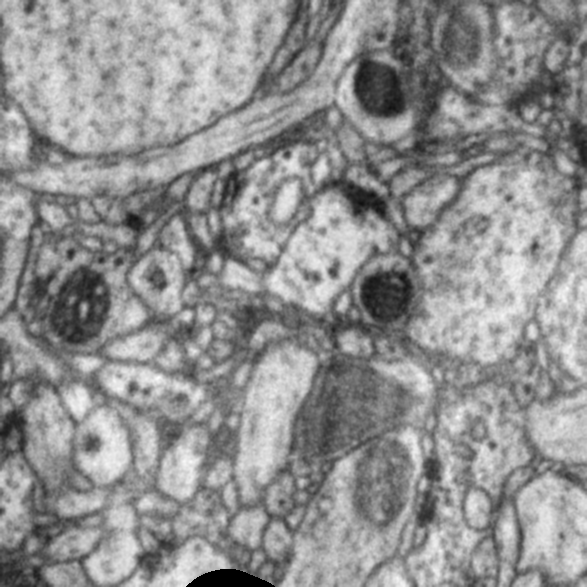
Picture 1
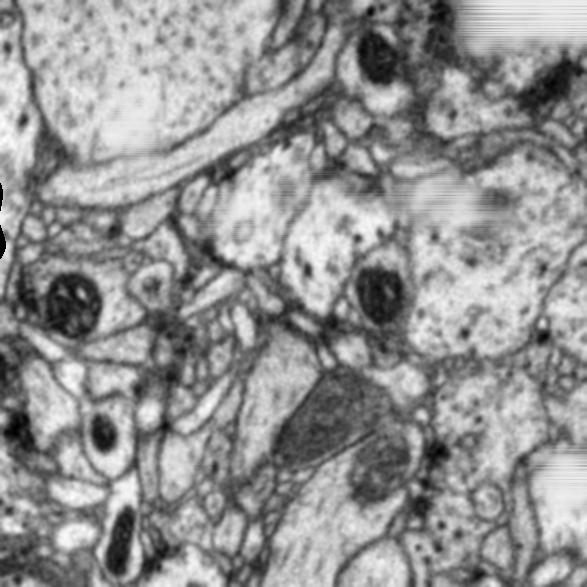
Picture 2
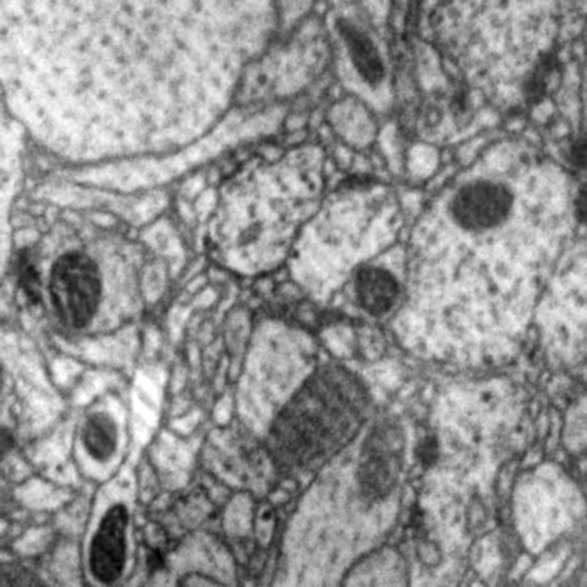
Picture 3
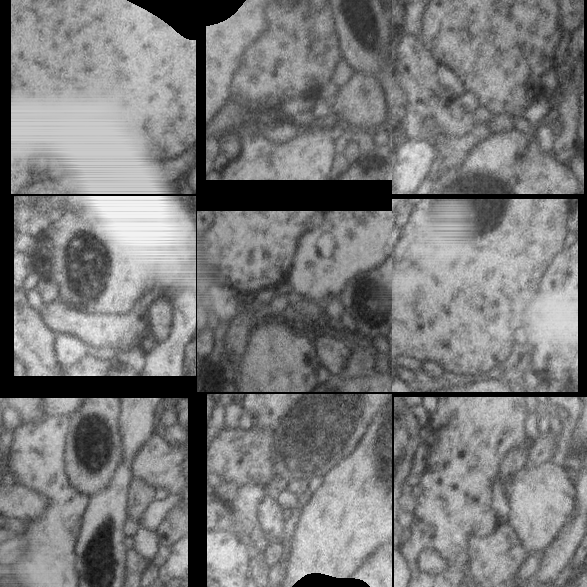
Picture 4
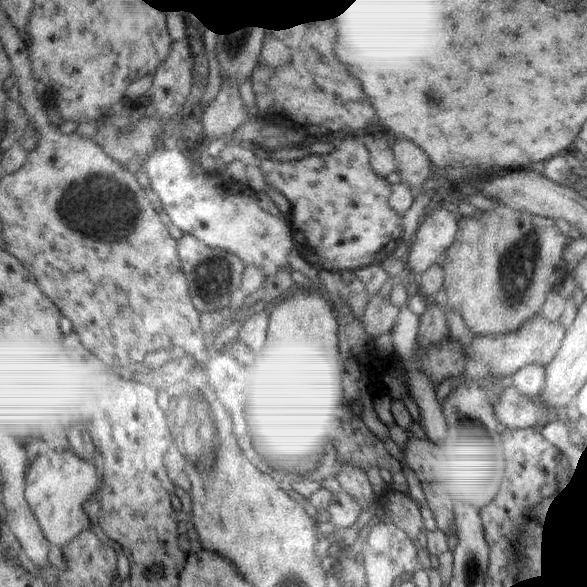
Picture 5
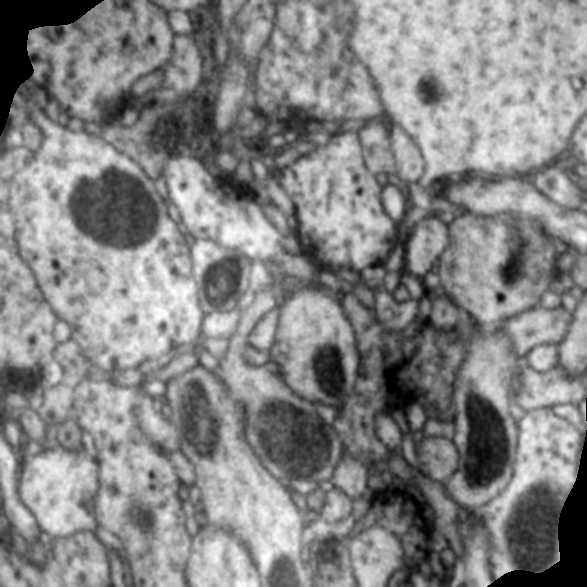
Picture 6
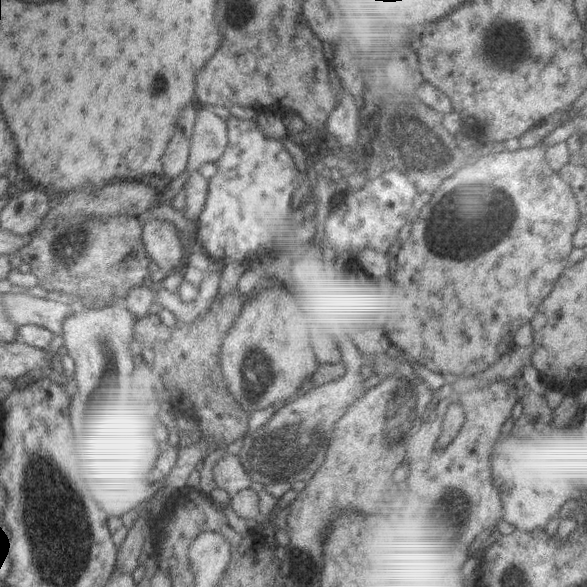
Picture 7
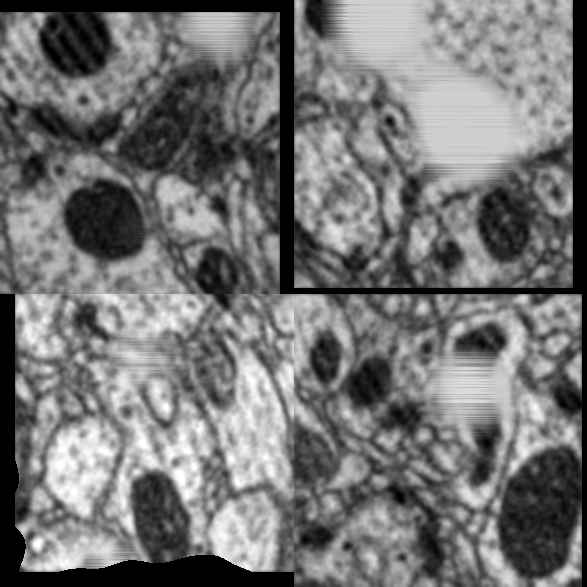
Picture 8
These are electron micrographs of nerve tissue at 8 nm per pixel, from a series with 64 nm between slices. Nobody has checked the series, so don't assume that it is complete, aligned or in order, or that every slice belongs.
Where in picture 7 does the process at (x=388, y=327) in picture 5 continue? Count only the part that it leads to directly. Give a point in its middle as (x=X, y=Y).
(x=184, y=312)

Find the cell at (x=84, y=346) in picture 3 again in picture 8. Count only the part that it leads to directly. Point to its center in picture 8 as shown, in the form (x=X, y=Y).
(x=564, y=310)

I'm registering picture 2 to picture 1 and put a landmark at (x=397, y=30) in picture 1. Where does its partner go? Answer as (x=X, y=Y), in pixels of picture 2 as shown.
(x=409, y=7)

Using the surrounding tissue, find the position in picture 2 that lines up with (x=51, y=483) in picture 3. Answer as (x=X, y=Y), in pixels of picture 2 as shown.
(x=65, y=479)

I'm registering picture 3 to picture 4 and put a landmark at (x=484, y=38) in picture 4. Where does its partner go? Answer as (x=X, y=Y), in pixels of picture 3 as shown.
(x=487, y=40)

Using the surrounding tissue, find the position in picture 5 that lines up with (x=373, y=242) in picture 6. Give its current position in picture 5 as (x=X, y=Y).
(x=381, y=238)

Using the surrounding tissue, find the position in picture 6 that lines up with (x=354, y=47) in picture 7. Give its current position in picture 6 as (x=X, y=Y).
(x=233, y=43)

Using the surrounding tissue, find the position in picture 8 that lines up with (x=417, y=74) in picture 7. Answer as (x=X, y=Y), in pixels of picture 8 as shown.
(x=164, y=66)

